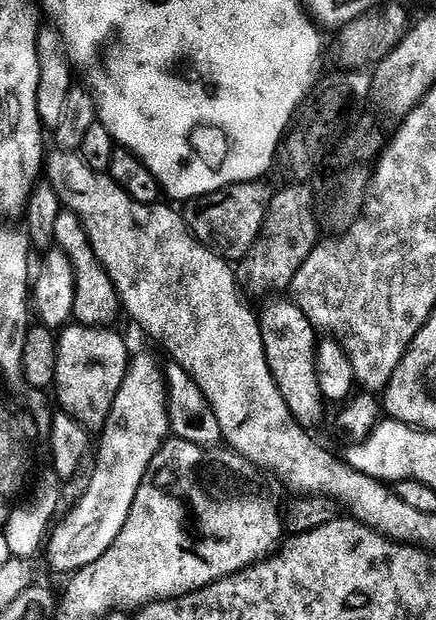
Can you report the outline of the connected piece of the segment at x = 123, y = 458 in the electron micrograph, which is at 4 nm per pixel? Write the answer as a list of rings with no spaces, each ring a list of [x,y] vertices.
[[[138,353],[130,361],[126,378],[115,397],[106,428],[99,438],[101,444],[91,480],[76,508],[66,516],[61,525],[57,524],[52,529],[48,537],[45,554],[47,552],[47,560],[55,572],[74,574],[95,563],[108,551],[129,518],[129,511],[133,501],[136,500],[141,480],[148,472],[149,464],[170,437],[169,384],[164,369],[161,370],[158,360],[149,353]]]

